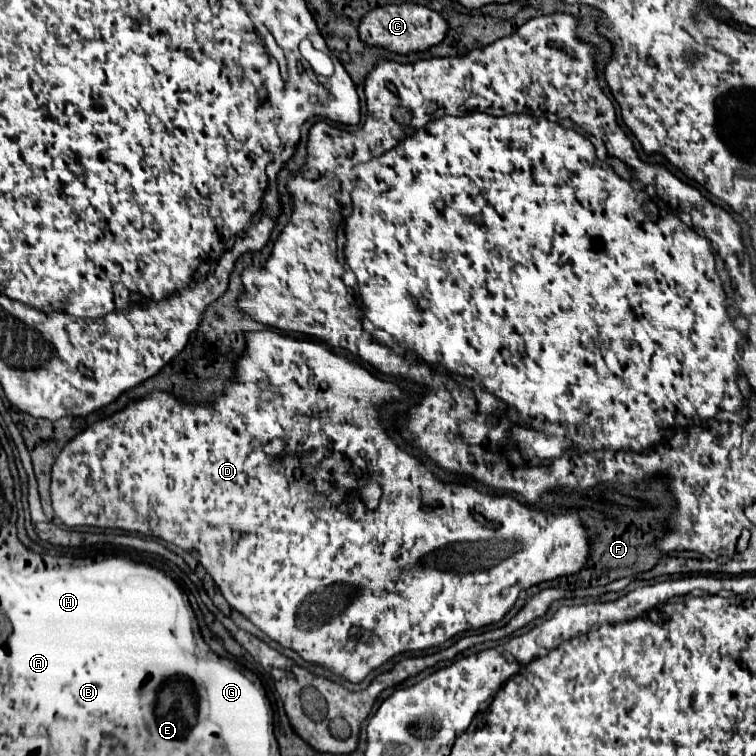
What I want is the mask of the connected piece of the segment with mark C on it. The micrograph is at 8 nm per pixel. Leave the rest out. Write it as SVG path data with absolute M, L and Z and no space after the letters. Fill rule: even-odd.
M421 4L383 6L383 8L371 10L367 16L363 16L361 24L359 24L359 36L363 42L367 42L369 46L383 46L383 48L399 52L399 54L427 50L427 48L439 44L445 38L447 30L449 30L449 24L443 18L443 14L439 14L427 6L421 6Z

